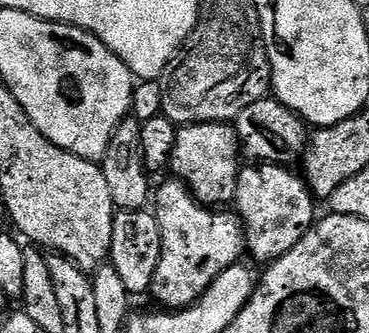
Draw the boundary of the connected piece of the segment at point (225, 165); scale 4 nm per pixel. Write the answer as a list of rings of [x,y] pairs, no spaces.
[[[187,123],[177,128],[175,149],[168,167],[173,178],[185,183],[198,202],[211,209],[222,209],[233,204],[236,197],[236,181],[243,168],[238,159],[240,160],[238,133],[230,123]]]

